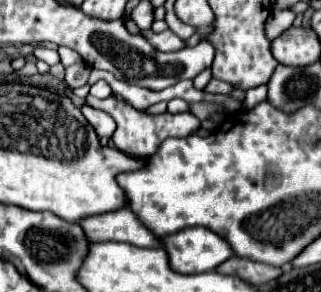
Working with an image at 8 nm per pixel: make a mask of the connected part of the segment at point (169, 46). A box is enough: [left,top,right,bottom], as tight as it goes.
[140,29,186,53]

